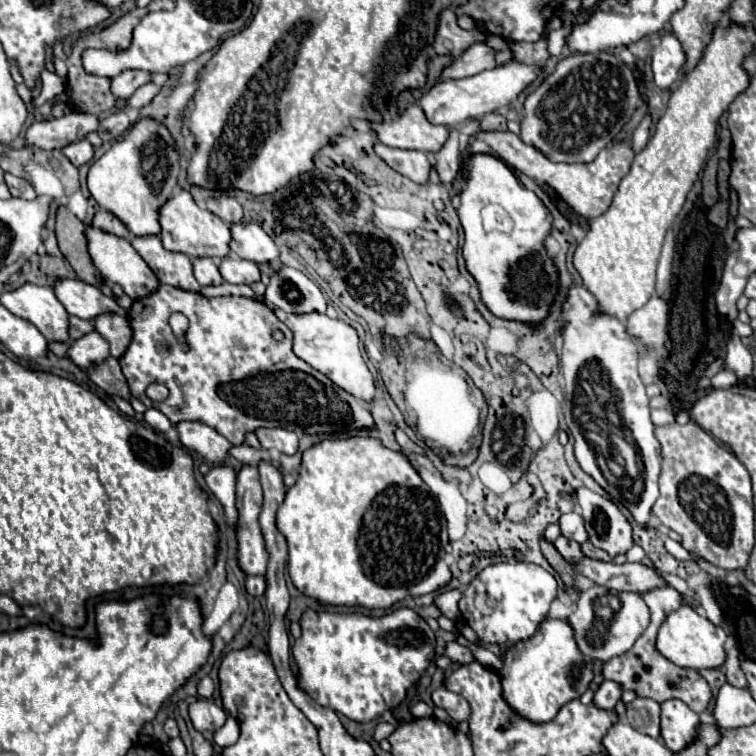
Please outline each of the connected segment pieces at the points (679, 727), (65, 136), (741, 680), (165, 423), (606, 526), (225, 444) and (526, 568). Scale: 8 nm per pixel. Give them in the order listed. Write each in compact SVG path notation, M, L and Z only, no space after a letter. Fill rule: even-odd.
M669 699L661 705L661 737L667 749L681 751L695 739L695 729L699 717L691 707L679 703L679 699Z
M69 113L59 119L35 121L29 125L25 139L29 147L37 147L43 151L63 149L65 145L83 139L89 131L95 131L99 125L97 115L91 113Z
M731 651L727 655L727 661L725 661L725 677L727 677L727 683L731 683L733 687L747 687L747 679L739 667L739 657L737 657L737 651Z
M147 409L145 411L145 421L155 429L155 431L169 431L171 429L171 421L161 413L161 411L155 411L155 409Z
M579 489L577 501L583 509L589 541L595 547L605 549L611 557L627 553L633 545L633 529L621 509L611 499L589 489Z
M181 421L175 425L179 433L179 441L187 447L197 451L207 463L223 463L231 443L219 435L215 429L207 427L199 421Z
M497 563L485 567L463 591L459 601L465 623L483 643L505 645L529 639L547 617L549 605L557 595L557 581L551 573L533 563Z

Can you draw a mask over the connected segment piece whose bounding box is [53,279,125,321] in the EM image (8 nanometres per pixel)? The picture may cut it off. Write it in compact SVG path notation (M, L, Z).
M57 279L53 291L69 315L87 321L109 311L125 315L125 311L113 299L105 297L95 285L89 285L81 279Z

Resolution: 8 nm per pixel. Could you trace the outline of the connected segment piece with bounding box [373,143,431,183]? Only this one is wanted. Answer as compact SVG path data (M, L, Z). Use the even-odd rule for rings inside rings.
M375 143L375 153L395 171L413 179L415 183L425 183L429 179L429 157L423 151L399 151L395 147L387 147L383 143Z

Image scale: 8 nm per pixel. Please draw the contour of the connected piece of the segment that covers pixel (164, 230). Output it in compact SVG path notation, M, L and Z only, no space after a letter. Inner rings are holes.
M179 189L159 209L159 223L161 223L159 239L163 247L169 251L181 251L191 257L219 257L219 259L229 255L229 241L231 241L229 225L211 211L201 209L191 197L191 193L185 189Z

